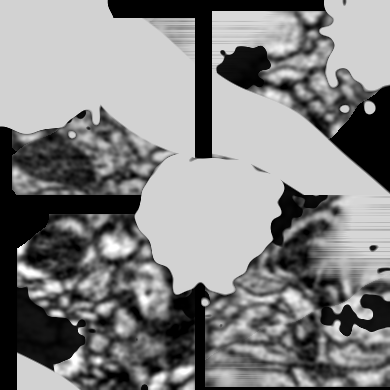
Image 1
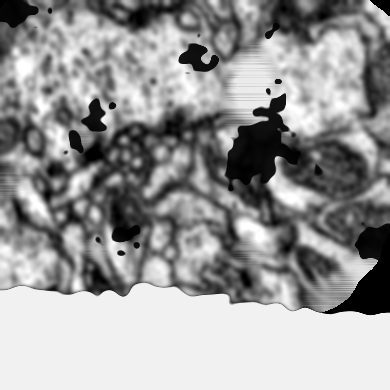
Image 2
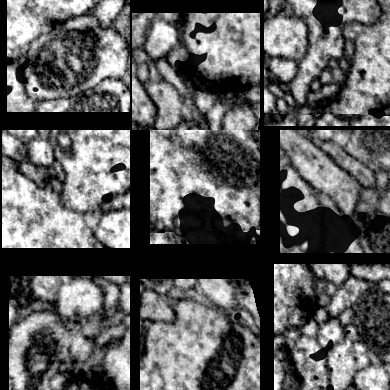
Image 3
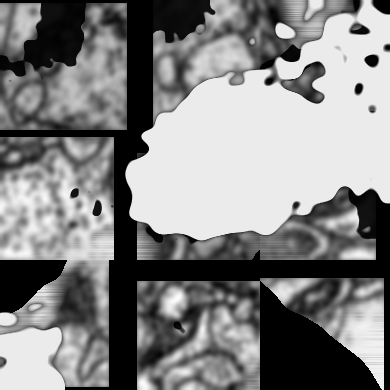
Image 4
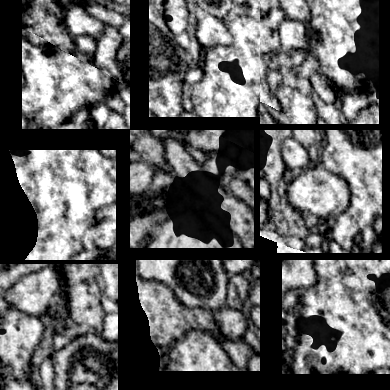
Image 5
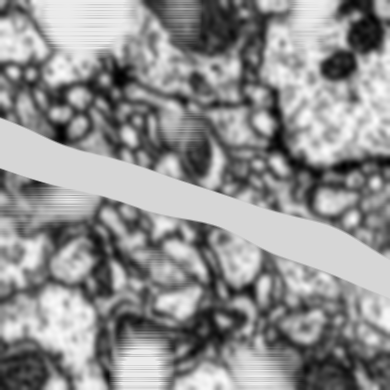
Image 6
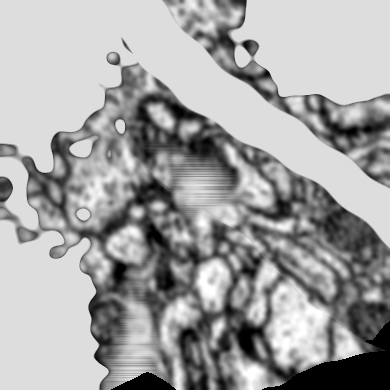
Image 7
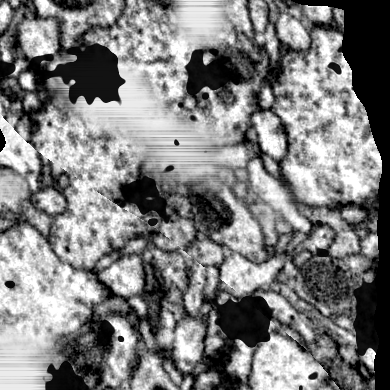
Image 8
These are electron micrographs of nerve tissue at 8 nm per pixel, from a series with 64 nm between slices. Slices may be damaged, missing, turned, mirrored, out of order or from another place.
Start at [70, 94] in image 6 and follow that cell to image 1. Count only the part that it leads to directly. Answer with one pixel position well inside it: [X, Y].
[99, 343]

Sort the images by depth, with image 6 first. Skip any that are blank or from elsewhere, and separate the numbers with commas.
6, 1, 5, 3, 7, 8, 2, 4

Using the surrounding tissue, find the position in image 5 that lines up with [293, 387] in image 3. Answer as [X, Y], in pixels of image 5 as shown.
[70, 302]

